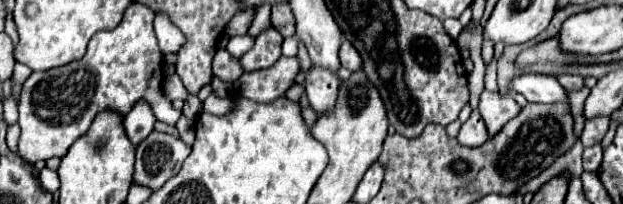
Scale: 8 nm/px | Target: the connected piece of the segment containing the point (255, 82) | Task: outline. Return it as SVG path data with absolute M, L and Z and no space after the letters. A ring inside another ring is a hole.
M281 56L271 68L245 72L235 82L235 90L239 90L245 98L251 98L255 102L273 102L295 84L295 76L299 72L301 66L297 56Z

